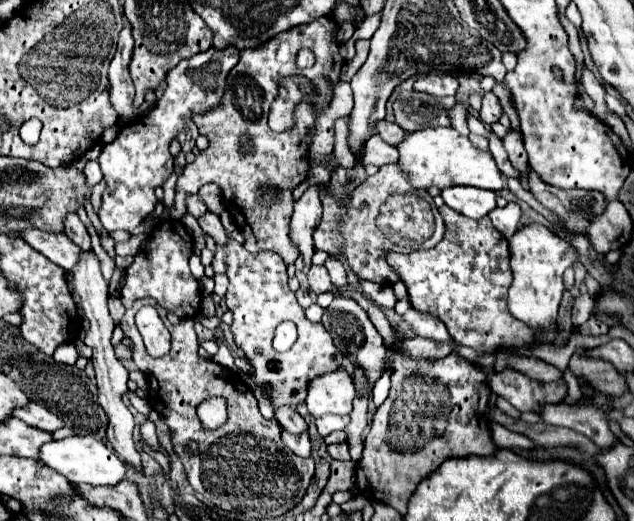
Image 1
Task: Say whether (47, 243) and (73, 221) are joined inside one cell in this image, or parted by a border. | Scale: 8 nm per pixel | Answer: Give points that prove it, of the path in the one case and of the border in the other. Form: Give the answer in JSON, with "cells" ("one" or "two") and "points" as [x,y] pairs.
{"cells":"two","points":[[64,232],[74,244],[77,244],[85,251]]}

